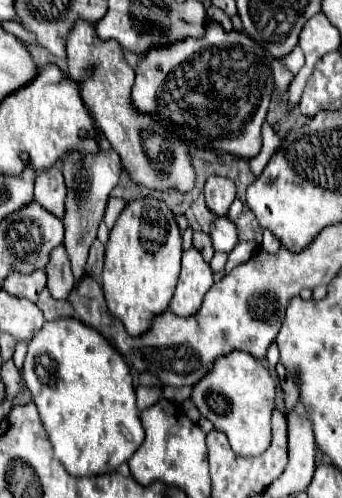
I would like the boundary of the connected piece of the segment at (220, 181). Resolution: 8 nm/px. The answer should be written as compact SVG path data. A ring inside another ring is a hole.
M210 176L206 180L206 204L216 216L226 216L230 204L236 198L236 184L224 176Z

